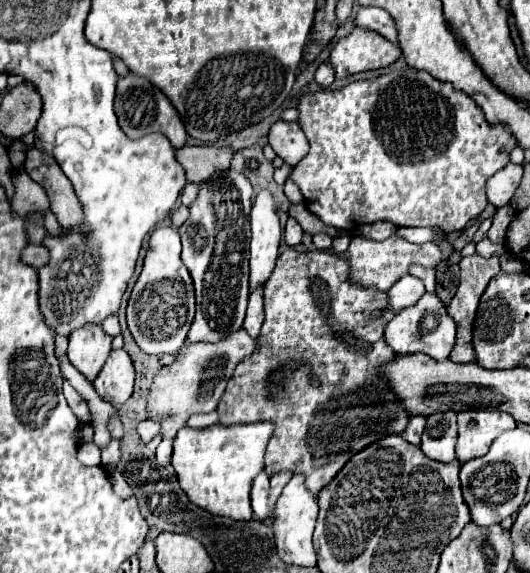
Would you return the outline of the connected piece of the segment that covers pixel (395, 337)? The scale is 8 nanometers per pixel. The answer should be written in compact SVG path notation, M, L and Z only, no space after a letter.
M426 293L424 299L420 299L414 307L402 309L394 315L394 319L386 325L384 329L386 343L394 349L394 353L404 355L404 353L426 353L436 361L448 359L452 347L454 347L454 337L456 337L456 325L448 317L446 307L436 295Z

